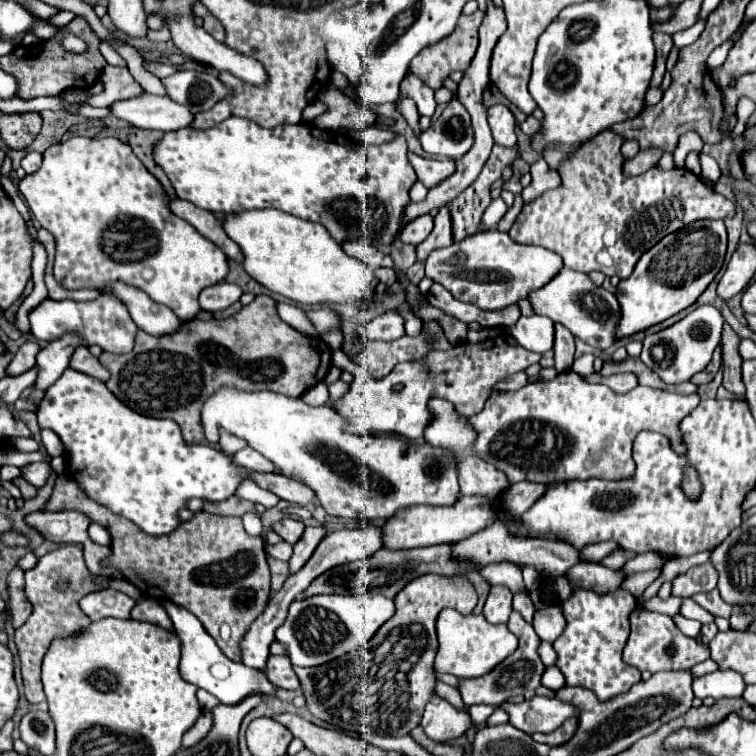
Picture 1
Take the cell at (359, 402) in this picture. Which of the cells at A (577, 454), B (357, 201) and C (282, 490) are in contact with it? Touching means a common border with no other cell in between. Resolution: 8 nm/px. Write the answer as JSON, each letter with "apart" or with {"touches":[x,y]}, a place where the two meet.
{"A":{"touches":[483,406]},"B":"apart","C":"apart"}

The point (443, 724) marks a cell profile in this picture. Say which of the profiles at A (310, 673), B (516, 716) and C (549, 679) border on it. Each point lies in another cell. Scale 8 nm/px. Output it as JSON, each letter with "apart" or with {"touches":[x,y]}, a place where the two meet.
{"A":{"touches":[425,709]},"B":"apart","C":"apart"}

